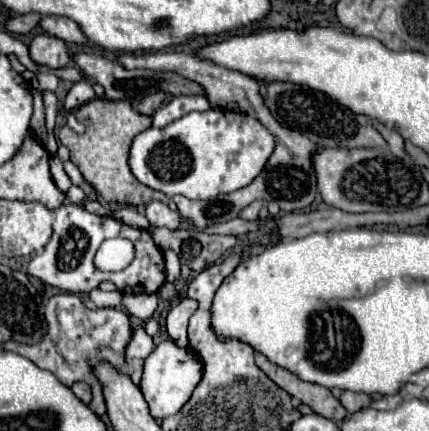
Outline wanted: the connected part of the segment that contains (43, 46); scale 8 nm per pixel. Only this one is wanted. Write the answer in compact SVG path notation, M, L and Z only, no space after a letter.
M46 32L38 34L30 42L30 58L38 64L46 64L52 68L66 66L72 58L68 54L68 46L62 38L50 36Z

